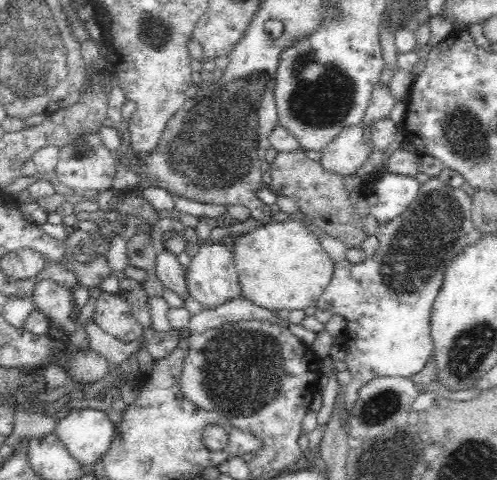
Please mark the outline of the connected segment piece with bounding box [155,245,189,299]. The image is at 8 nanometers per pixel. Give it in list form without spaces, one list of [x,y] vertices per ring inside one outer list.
[[[161,245],[157,249],[156,258],[156,276],[160,282],[168,289],[186,299],[189,294],[186,281],[184,279],[184,270],[179,264],[178,258],[166,245]]]

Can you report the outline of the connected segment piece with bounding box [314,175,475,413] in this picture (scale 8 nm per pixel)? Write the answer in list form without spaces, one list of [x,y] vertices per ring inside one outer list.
[[[430,176],[425,184],[419,186],[418,196],[413,204],[410,204],[400,216],[396,216],[388,222],[379,224],[376,231],[376,236],[379,240],[379,248],[375,254],[372,256],[366,256],[364,262],[359,264],[351,264],[347,260],[343,262],[336,262],[335,270],[330,281],[330,284],[324,289],[322,296],[315,302],[314,306],[316,308],[321,308],[322,310],[327,310],[331,314],[338,314],[343,316],[346,320],[346,345],[347,353],[344,360],[344,366],[350,371],[353,376],[350,384],[347,384],[345,388],[341,390],[341,396],[343,397],[343,404],[345,406],[345,412],[353,408],[354,402],[356,401],[358,388],[364,386],[366,382],[374,380],[376,376],[404,376],[409,377],[416,372],[420,372],[424,368],[424,364],[428,362],[428,358],[432,355],[434,343],[431,335],[431,322],[430,313],[438,296],[438,291],[443,283],[443,278],[446,273],[447,267],[450,263],[454,261],[454,258],[461,252],[462,248],[466,246],[466,234],[474,228],[473,218],[472,218],[472,198],[469,196],[462,188],[451,188],[450,186],[444,184],[439,179],[439,176]]]

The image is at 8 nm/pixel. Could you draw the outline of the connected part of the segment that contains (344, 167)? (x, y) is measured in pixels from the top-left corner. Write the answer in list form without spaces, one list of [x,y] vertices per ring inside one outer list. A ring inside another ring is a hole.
[[[362,126],[345,127],[321,152],[320,163],[326,171],[340,175],[355,173],[369,157]]]

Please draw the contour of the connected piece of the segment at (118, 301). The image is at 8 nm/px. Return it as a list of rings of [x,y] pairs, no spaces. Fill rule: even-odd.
[[[102,290],[92,317],[104,332],[122,342],[132,342],[142,337],[143,326],[132,316],[130,305],[118,292]]]

